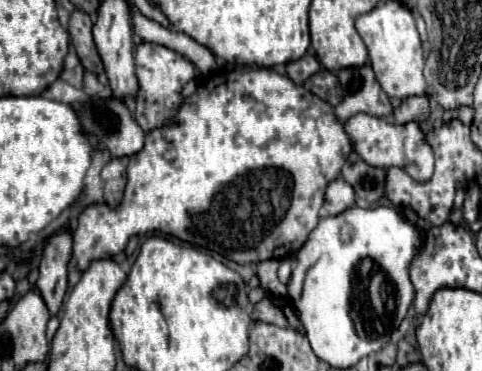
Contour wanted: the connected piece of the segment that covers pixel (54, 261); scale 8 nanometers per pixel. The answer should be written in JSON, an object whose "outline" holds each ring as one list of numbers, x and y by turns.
{"outline":[[61,229,45,245,39,263,41,275,37,279,37,289,51,315,59,313,67,291,69,259,71,259,71,233,67,229]]}

